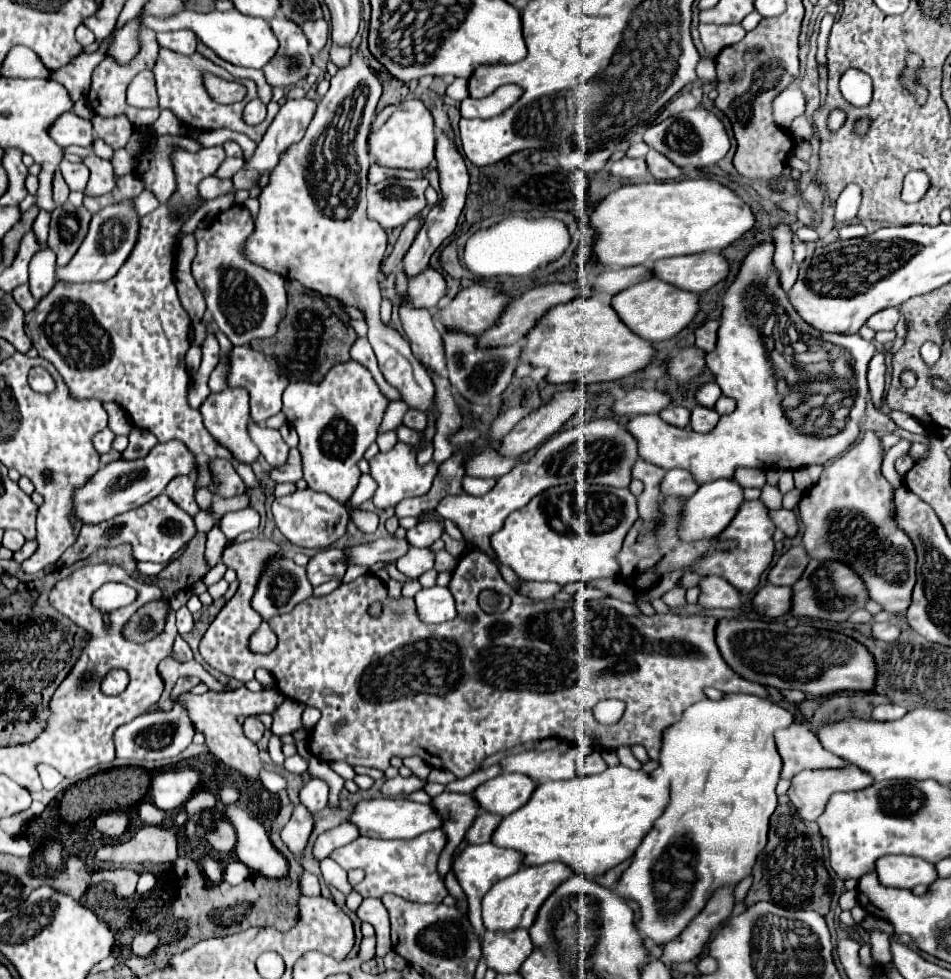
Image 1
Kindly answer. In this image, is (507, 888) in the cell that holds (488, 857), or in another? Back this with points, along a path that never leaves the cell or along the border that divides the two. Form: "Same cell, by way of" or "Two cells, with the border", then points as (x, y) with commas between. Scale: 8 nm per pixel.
Two cells, with the border (486, 930), (482, 915), (482, 901), (485, 894), (499, 880), (512, 876), (515, 872), (521, 870), (524, 865)

